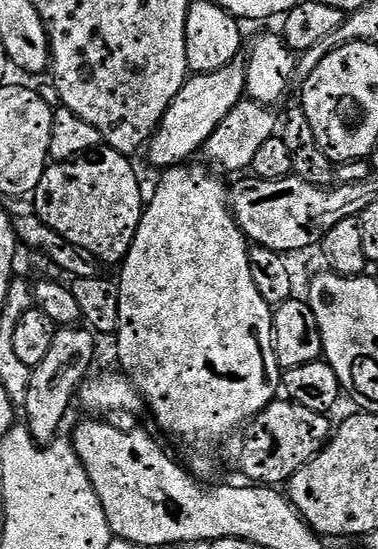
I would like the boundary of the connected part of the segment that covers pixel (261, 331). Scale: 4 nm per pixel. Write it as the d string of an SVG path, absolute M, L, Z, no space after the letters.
M163 180L152 198L148 199L143 216L137 228L135 238L128 254L121 263L119 287L118 326L115 333L117 340L118 367L135 386L136 392L143 398L143 403L155 415L155 420L171 436L176 436L187 448L211 448L218 440L223 440L239 423L250 422L261 410L265 410L276 399L277 389L281 384L281 369L275 357L275 343L271 340L272 305L267 304L254 281L250 268L249 241L236 223L230 211L230 189L219 188L215 180Z

